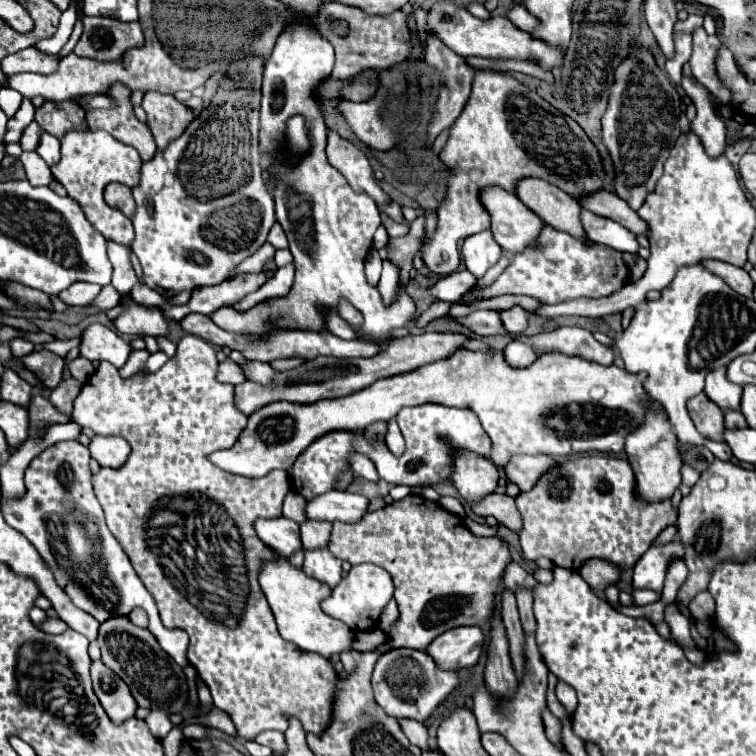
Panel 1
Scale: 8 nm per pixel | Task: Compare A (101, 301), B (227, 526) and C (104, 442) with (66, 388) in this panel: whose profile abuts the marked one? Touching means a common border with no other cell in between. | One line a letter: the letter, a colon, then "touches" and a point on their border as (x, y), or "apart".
A: apart
B: touches (76, 398)
C: apart

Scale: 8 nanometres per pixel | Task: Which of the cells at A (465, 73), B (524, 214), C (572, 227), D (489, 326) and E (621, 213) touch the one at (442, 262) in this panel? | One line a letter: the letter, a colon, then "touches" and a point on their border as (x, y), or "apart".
A: touches (466, 100)
B: touches (484, 206)
C: touches (549, 184)
D: apart
E: touches (589, 193)

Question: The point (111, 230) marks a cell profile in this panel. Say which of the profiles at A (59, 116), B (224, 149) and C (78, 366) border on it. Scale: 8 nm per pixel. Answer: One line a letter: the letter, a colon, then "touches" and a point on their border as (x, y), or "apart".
A: touches (72, 130)
B: touches (133, 230)
C: apart

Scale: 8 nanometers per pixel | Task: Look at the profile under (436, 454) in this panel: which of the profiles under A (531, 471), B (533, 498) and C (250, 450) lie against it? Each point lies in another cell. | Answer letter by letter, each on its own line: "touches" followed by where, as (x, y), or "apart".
A: apart
B: apart
C: touches (456, 407)

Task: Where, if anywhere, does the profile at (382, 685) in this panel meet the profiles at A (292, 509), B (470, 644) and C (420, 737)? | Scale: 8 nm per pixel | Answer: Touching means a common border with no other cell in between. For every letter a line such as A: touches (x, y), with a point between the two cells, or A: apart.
A: apart
B: touches (437, 665)
C: touches (412, 718)

